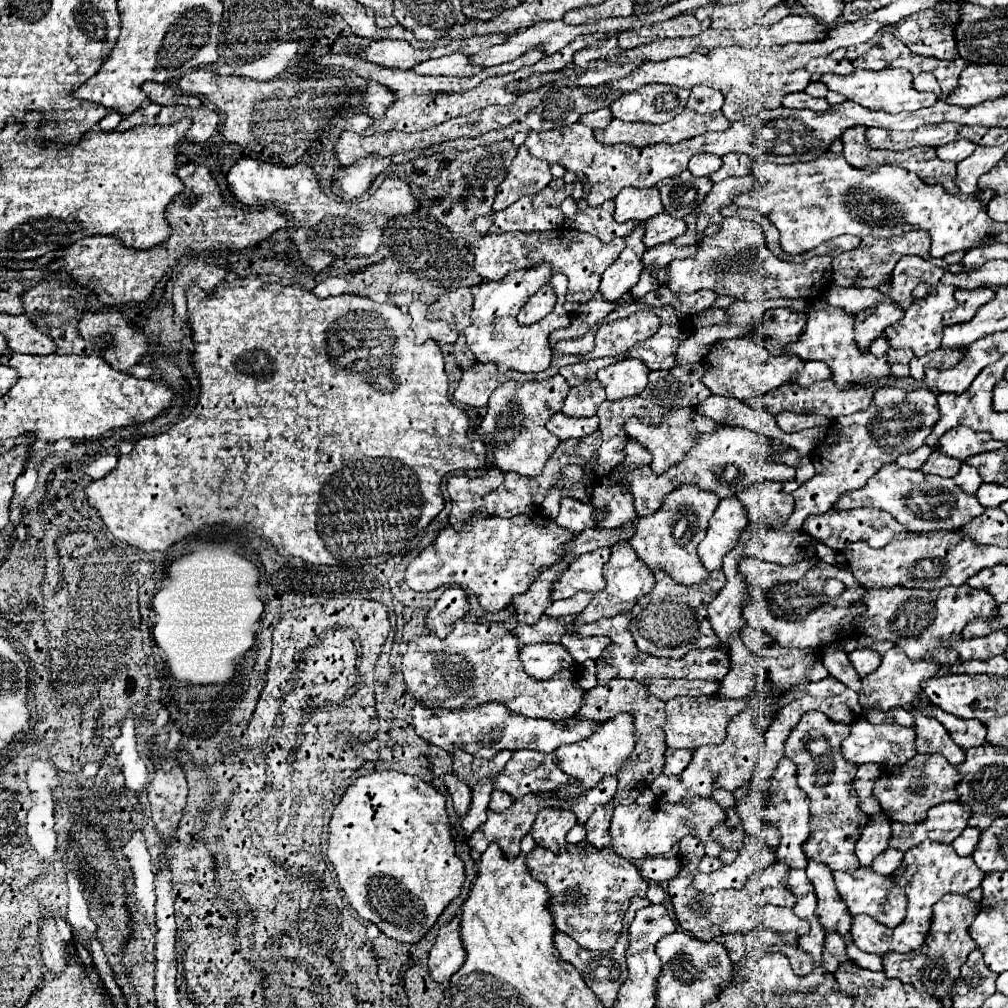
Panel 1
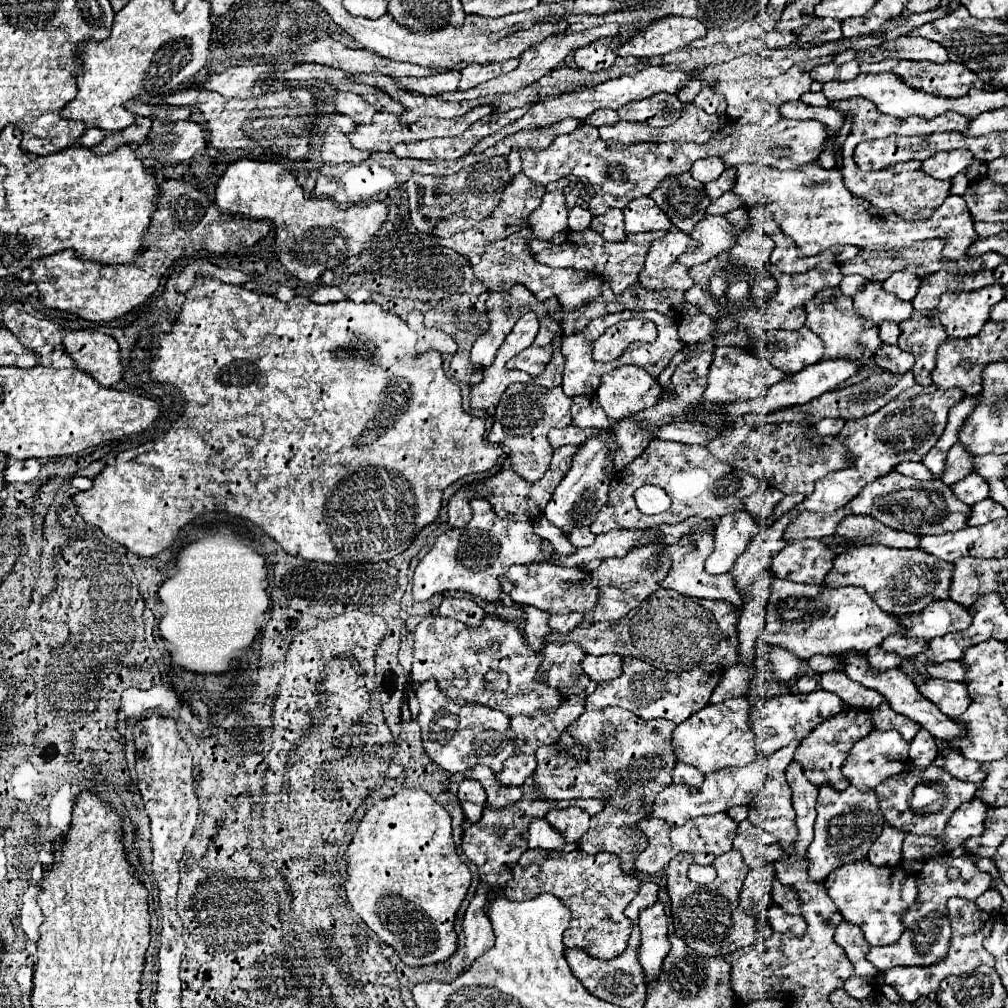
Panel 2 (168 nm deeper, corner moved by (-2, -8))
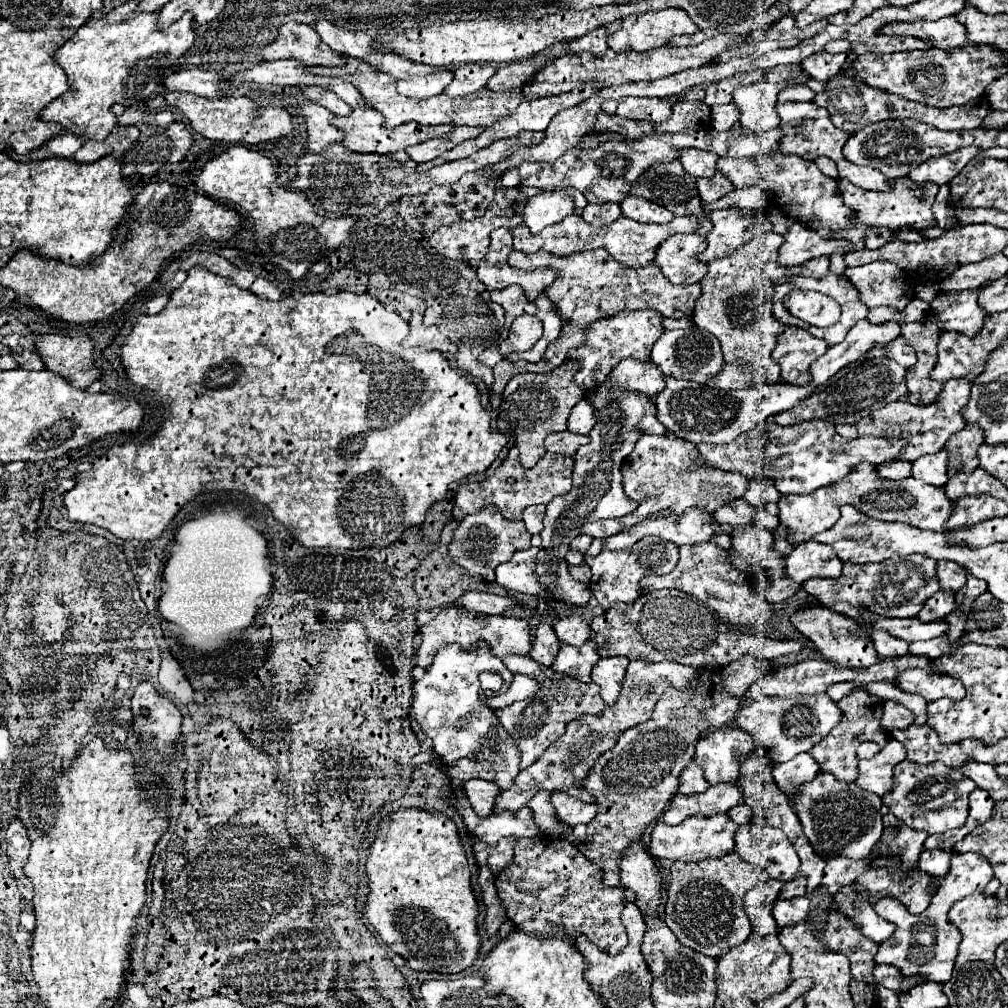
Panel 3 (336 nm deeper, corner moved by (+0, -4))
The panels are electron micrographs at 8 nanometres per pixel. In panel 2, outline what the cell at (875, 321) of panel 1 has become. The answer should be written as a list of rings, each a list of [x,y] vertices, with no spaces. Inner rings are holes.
[[[863,280],[863,290],[853,298],[855,310],[859,316],[869,318],[877,324],[883,320],[903,322],[911,316],[913,306],[911,302],[899,300],[895,294],[883,290],[883,282],[879,280]]]

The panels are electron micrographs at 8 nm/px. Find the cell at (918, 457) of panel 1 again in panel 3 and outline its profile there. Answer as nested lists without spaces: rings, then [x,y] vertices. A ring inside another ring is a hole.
[[[891,460],[891,462],[883,462],[879,468],[879,476],[881,478],[891,478],[891,480],[901,480],[911,476],[911,462],[903,462],[903,460]]]

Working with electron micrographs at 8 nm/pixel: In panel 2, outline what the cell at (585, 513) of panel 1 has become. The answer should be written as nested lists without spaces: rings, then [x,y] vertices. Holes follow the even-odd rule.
[[[587,526],[585,528],[575,528],[567,538],[575,548],[585,548],[585,546],[591,546],[595,542],[595,534],[591,534],[591,530]]]

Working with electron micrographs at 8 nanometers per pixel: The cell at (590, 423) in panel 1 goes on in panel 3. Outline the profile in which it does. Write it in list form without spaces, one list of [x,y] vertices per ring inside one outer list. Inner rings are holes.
[[[569,430],[565,432],[553,432],[545,438],[545,448],[549,452],[555,452],[555,454],[563,454],[563,456],[573,456],[577,452],[577,448],[581,444],[587,444],[589,438],[587,436],[581,436],[581,434],[573,434]]]

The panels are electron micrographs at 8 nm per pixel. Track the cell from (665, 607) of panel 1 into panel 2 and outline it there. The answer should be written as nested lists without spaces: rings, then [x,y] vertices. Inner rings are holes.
[[[661,588],[659,592],[643,600],[625,618],[613,624],[595,622],[587,628],[579,626],[573,630],[573,634],[567,634],[567,638],[551,632],[547,636],[547,642],[569,640],[579,644],[587,654],[593,656],[599,654],[633,656],[661,670],[689,670],[701,664],[717,664],[727,668],[739,662],[737,620],[739,612],[733,606],[727,606],[725,602],[687,598],[675,590]]]

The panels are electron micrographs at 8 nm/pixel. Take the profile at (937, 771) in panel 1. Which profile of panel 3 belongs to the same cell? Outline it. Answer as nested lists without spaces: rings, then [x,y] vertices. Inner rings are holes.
[[[905,760],[895,766],[893,790],[883,796],[883,804],[909,828],[923,830],[927,834],[943,834],[965,822],[969,810],[967,796],[973,788],[975,782],[965,778],[957,768],[949,768],[945,764],[915,764]]]

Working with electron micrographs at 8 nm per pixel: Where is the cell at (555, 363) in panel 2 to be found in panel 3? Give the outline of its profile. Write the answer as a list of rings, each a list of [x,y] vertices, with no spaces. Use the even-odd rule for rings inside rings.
[[[597,248],[597,250],[591,250],[591,252],[581,252],[581,254],[571,254],[567,258],[559,258],[559,256],[553,256],[549,252],[543,252],[543,250],[535,252],[535,254],[523,254],[523,252],[513,250],[509,254],[509,266],[523,268],[523,270],[525,268],[539,268],[539,266],[559,268],[557,280],[545,290],[545,294],[557,306],[557,310],[561,314],[563,330],[561,330],[559,338],[549,344],[545,356],[537,364],[531,364],[531,362],[525,362],[525,360],[511,362],[511,360],[505,360],[507,354],[529,350],[543,334],[543,324],[539,322],[539,318],[535,318],[531,314],[517,316],[515,322],[511,324],[509,336],[499,346],[499,352],[501,352],[503,360],[499,360],[495,364],[495,368],[493,368],[495,382],[493,382],[491,390],[497,396],[503,394],[505,384],[515,374],[521,374],[521,372],[547,374],[547,372],[553,372],[553,368],[561,366],[565,362],[565,358],[567,358],[567,350],[573,348],[573,346],[581,346],[583,330],[585,330],[585,326],[591,320],[607,318],[607,316],[617,314],[621,310],[645,310],[645,308],[657,310],[657,312],[661,312],[663,316],[669,316],[669,318],[683,318],[683,316],[691,316],[693,314],[695,300],[701,294],[701,286],[699,284],[691,284],[691,286],[675,286],[675,284],[671,284],[653,262],[643,266],[643,268],[619,266],[619,262],[615,262],[607,254],[607,250],[603,250],[603,248]]]

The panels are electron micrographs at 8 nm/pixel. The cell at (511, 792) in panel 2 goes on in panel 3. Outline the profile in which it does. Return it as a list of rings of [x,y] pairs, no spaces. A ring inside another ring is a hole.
[[[495,726],[489,732],[487,748],[479,754],[479,758],[457,760],[449,768],[449,776],[463,782],[471,778],[483,778],[495,782],[501,790],[509,790],[515,776],[519,774],[519,760],[521,752],[517,750],[513,738],[501,726]]]

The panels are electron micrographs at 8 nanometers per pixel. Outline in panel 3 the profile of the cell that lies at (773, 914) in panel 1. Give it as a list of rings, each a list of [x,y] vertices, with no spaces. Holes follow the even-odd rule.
[[[801,896],[801,898],[791,898],[791,900],[777,900],[773,904],[773,918],[777,920],[779,928],[783,926],[791,926],[797,922],[803,922],[809,914],[809,898]]]

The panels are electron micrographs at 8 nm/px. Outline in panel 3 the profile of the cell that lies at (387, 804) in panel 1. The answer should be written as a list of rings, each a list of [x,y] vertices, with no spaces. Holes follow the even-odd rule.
[[[399,808],[379,824],[377,836],[367,850],[367,880],[369,894],[363,904],[363,914],[375,926],[383,942],[401,954],[413,970],[453,974],[469,968],[479,952],[477,936],[477,900],[471,890],[469,866],[465,850],[457,836],[453,820],[445,812],[423,808]]]

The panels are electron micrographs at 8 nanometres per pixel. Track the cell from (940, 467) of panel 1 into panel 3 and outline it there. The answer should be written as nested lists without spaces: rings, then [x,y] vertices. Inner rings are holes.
[[[965,426],[957,434],[953,434],[945,448],[949,452],[947,474],[953,476],[957,472],[973,472],[979,466],[977,448],[983,444],[983,430],[979,426]]]

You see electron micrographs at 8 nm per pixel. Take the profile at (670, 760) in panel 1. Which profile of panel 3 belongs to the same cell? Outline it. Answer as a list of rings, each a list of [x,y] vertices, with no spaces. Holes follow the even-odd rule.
[[[689,762],[689,766],[685,766],[685,770],[681,772],[679,792],[681,794],[699,794],[699,792],[705,792],[707,786],[709,786],[709,782],[705,780],[703,770],[695,762]]]

